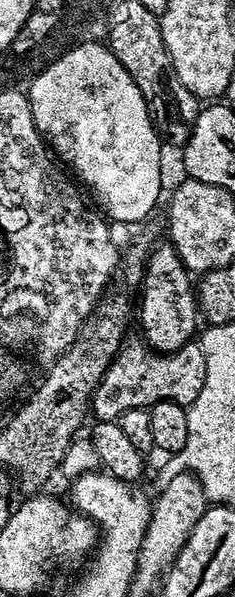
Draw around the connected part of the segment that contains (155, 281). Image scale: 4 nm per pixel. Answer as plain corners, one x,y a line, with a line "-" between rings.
163,243
154,249
154,254
146,261
146,274
142,277
142,333
145,344
156,353
174,353
180,347
191,344
199,332
200,310
196,298
196,285
190,270
184,267
180,255
173,245

